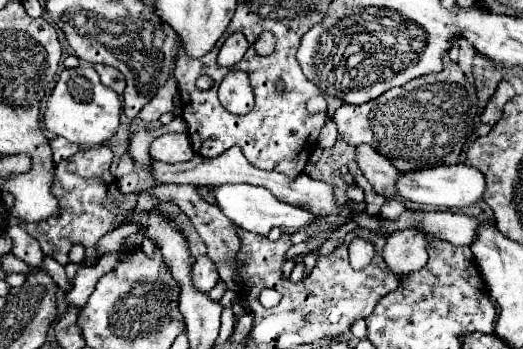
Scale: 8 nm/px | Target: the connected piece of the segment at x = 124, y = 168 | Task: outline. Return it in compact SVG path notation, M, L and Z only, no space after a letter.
M127 152L121 157L121 159L123 160L120 160L118 163L118 168L115 172L116 179L133 172L135 169L134 163Z

